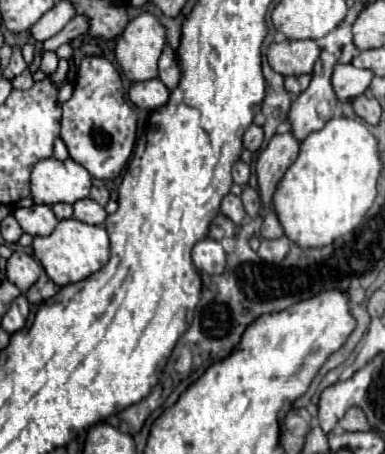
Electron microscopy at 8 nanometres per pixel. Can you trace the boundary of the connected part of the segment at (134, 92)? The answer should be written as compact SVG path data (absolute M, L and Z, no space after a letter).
M153 78L133 84L129 90L129 100L141 110L155 110L169 100L169 90L159 78Z

